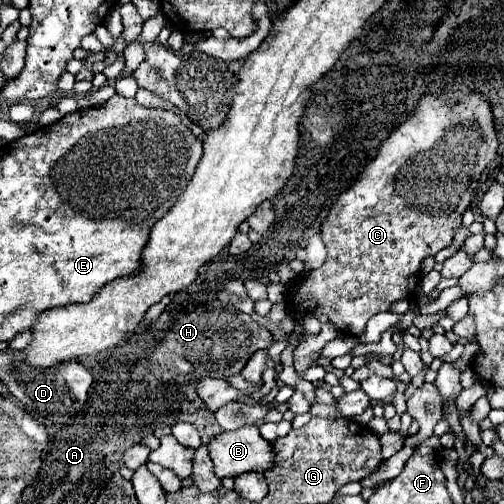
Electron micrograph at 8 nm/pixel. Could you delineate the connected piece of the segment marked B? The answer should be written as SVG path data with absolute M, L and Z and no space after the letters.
M257 425L221 433L207 447L219 479L237 477L249 471L263 473L275 465L275 451L271 443L261 437Z

